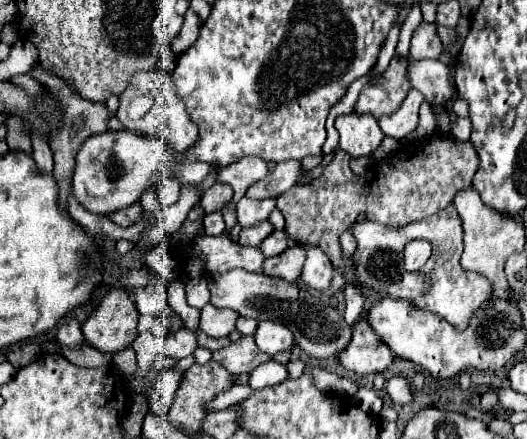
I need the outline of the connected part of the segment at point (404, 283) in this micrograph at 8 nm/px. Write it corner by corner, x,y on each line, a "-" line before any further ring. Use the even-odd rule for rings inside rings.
448,205
440,213
432,215
428,221
414,221
400,229
390,229
382,223
364,221
352,225
352,231
358,239
356,247
356,271
362,285
374,287
380,295
392,297
392,299
406,299
412,301
420,309
428,309
432,313
438,313
448,323
452,323
458,329
464,329
468,325
468,317
476,313
476,309
490,297
492,283
474,271
464,271
460,265
462,255
462,219
454,205
-
412,239
426,239
434,245
432,257
420,271
406,271
402,263
402,251
404,245

